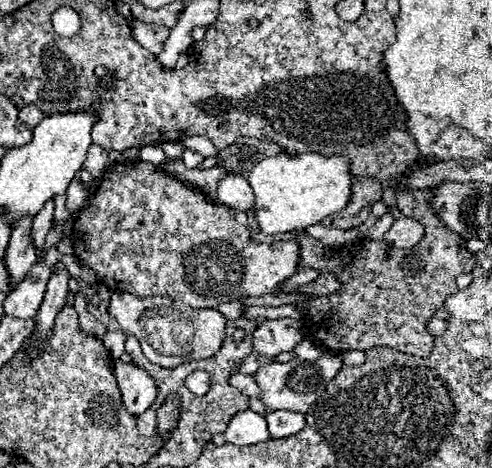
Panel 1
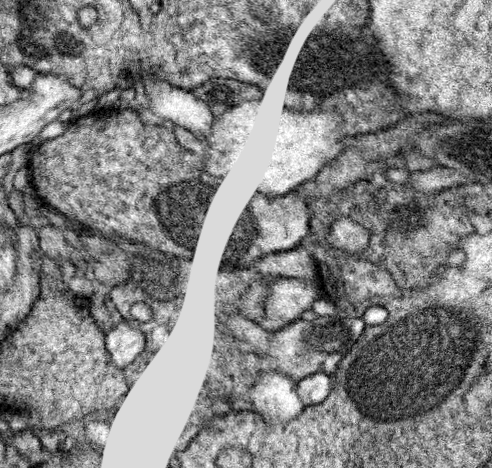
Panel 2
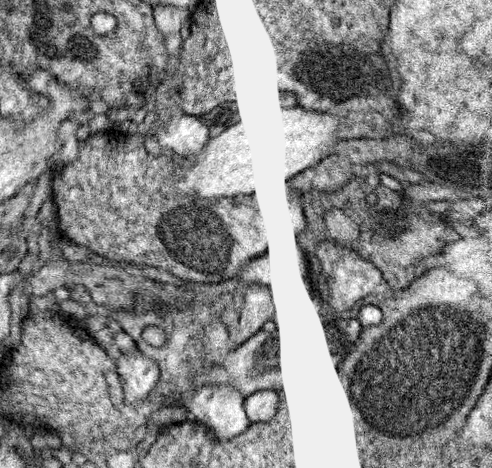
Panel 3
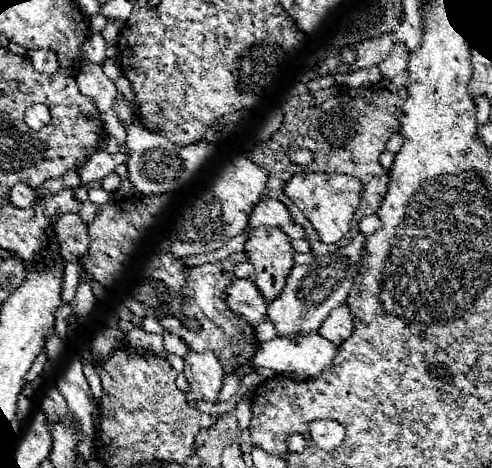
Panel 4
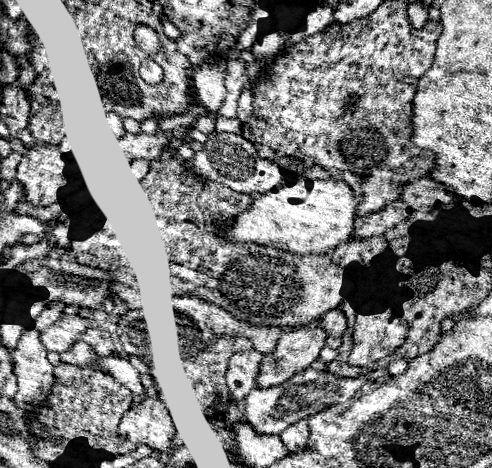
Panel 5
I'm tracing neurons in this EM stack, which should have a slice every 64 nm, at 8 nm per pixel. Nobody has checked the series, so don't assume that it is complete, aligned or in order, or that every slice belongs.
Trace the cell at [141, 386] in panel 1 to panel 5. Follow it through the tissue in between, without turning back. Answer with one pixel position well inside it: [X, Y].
[152, 424]

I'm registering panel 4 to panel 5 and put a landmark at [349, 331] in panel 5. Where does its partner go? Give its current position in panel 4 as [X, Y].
[295, 217]

